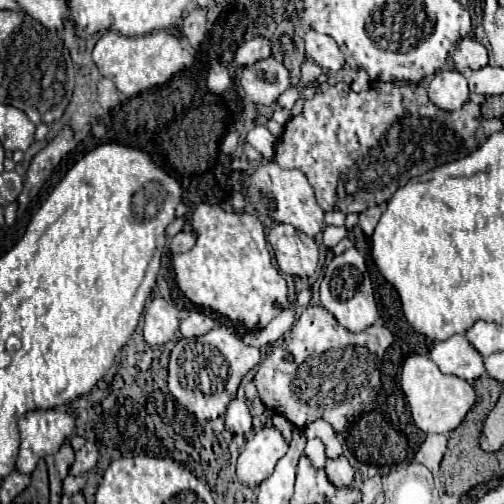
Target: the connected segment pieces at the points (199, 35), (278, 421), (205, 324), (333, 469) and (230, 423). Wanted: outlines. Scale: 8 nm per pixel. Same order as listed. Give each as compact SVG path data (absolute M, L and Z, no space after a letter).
M192 7L188 11L188 15L184 17L182 33L188 37L192 47L198 47L200 41L204 39L204 35L206 35L206 9Z
M278 413L272 415L272 423L274 423L274 427L284 435L284 439L290 441L290 437L292 437L292 423L290 423L284 415L278 415Z
M194 311L180 323L180 333L182 337L200 337L202 333L208 333L214 327L214 319L206 313Z
M346 457L338 459L328 459L326 461L326 475L334 487L348 487L354 477L354 469L348 463Z
M236 397L230 401L226 409L226 429L234 435L244 435L252 431L252 415L242 397Z

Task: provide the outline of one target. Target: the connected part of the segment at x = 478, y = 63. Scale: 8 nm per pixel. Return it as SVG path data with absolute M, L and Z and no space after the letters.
M464 37L454 49L452 61L460 73L466 73L466 71L470 73L470 71L476 71L476 69L482 69L488 65L488 51L476 39Z

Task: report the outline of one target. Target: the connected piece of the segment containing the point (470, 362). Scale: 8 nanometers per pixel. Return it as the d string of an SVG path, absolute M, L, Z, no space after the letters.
M452 335L446 341L434 343L430 359L442 373L462 377L470 383L484 375L484 359L464 335Z

